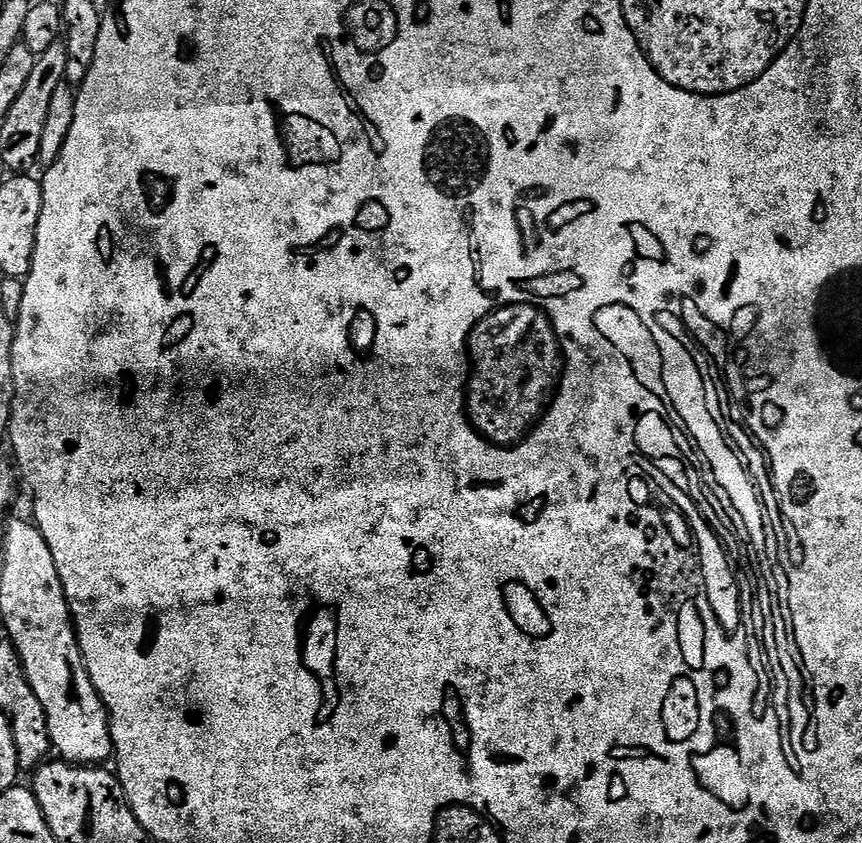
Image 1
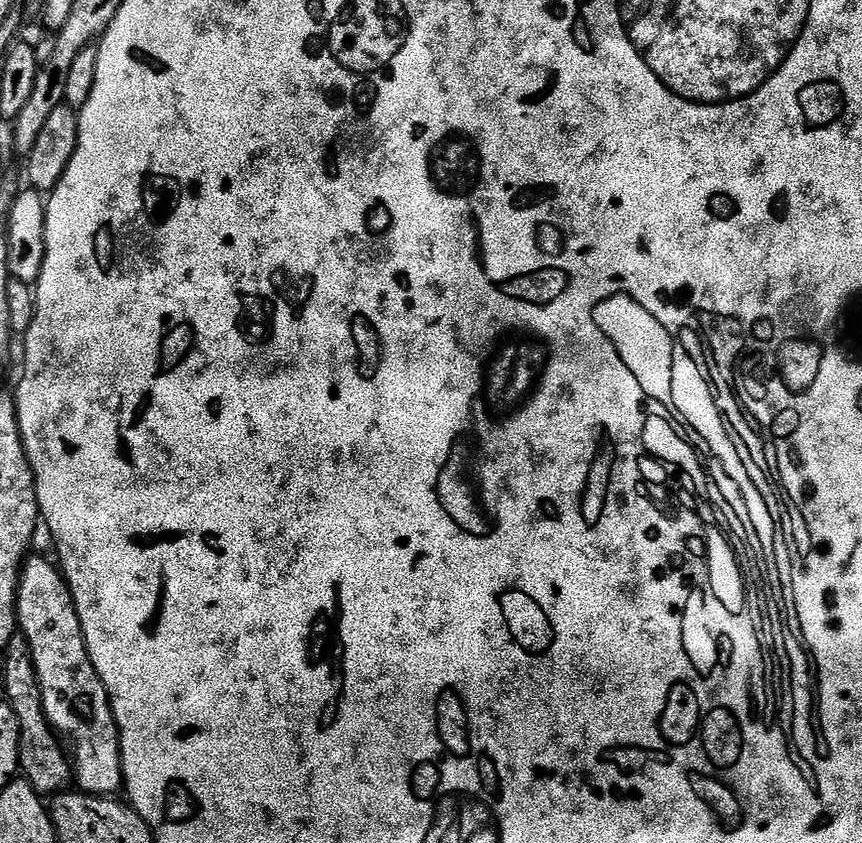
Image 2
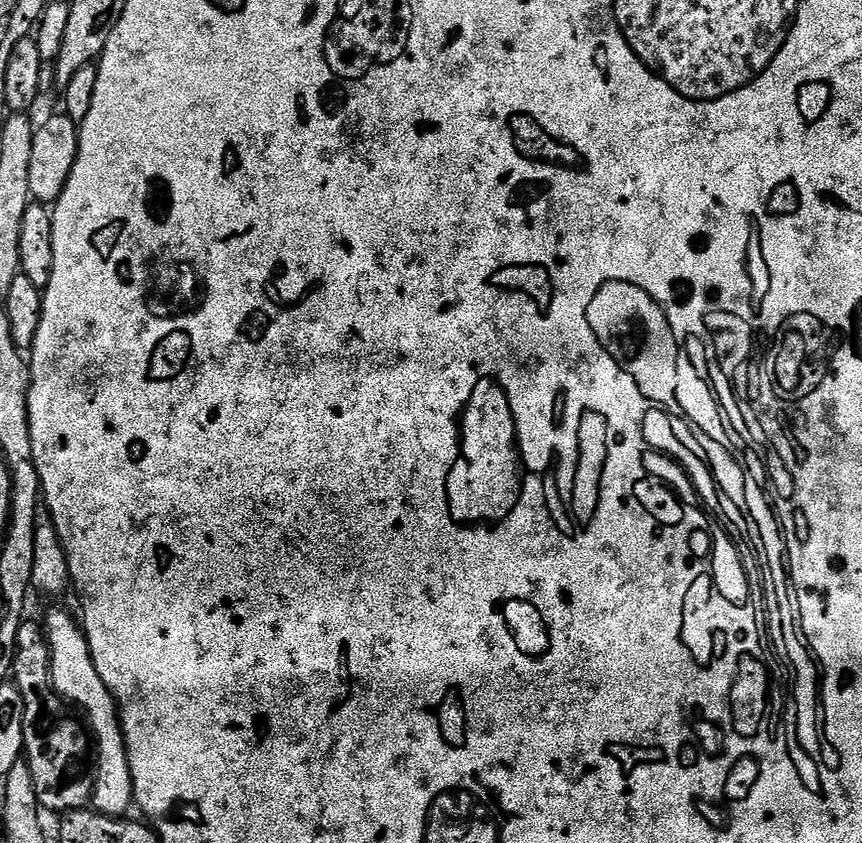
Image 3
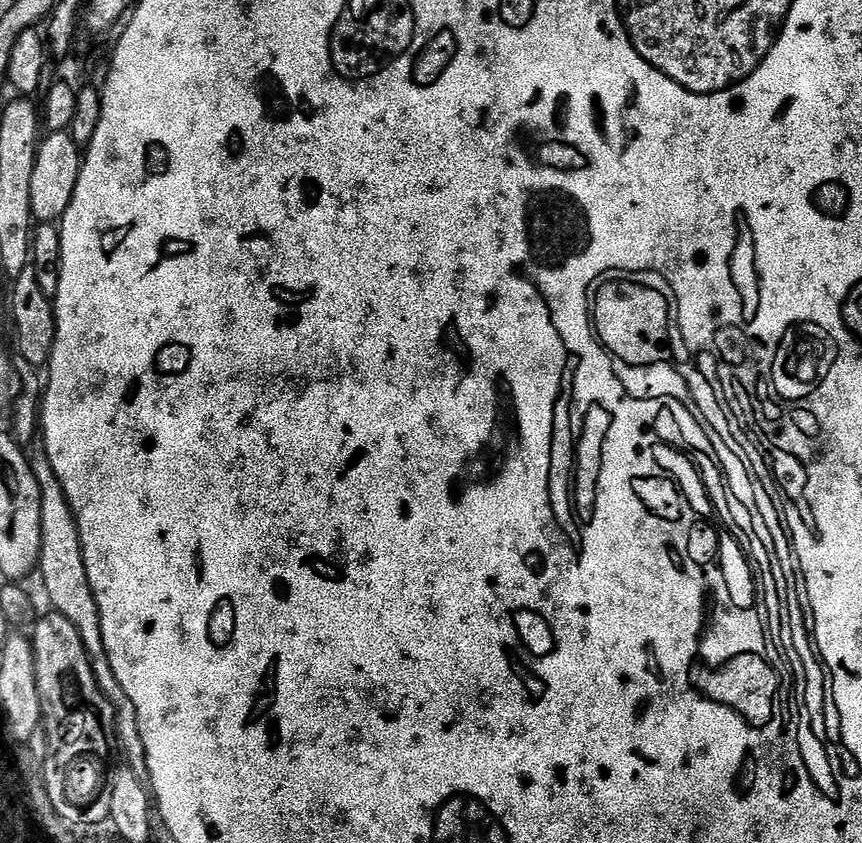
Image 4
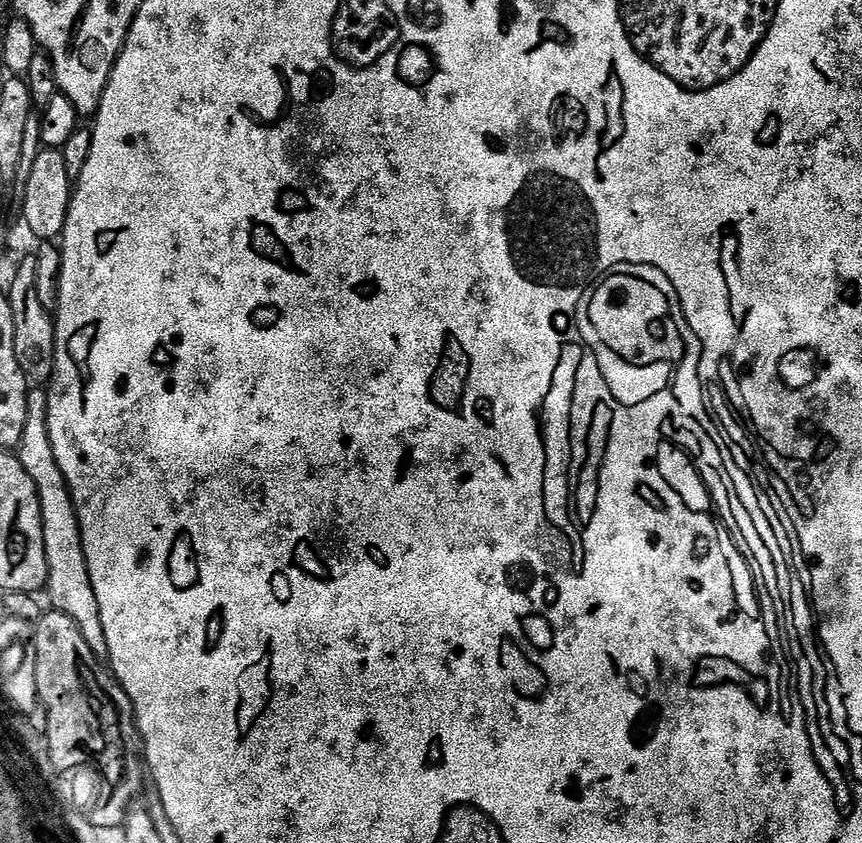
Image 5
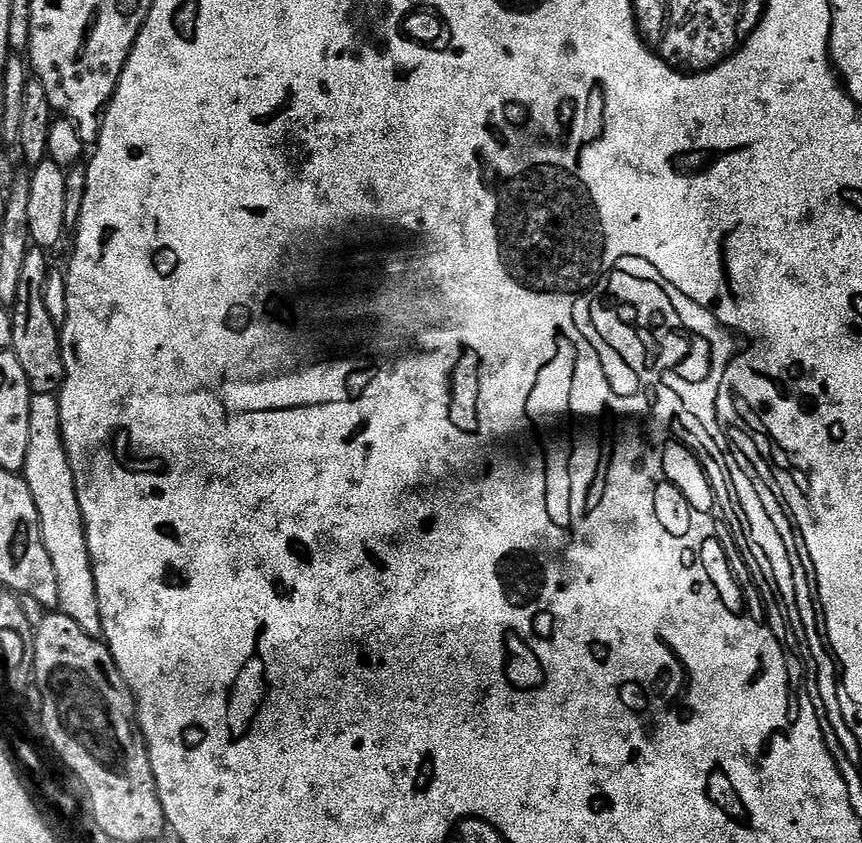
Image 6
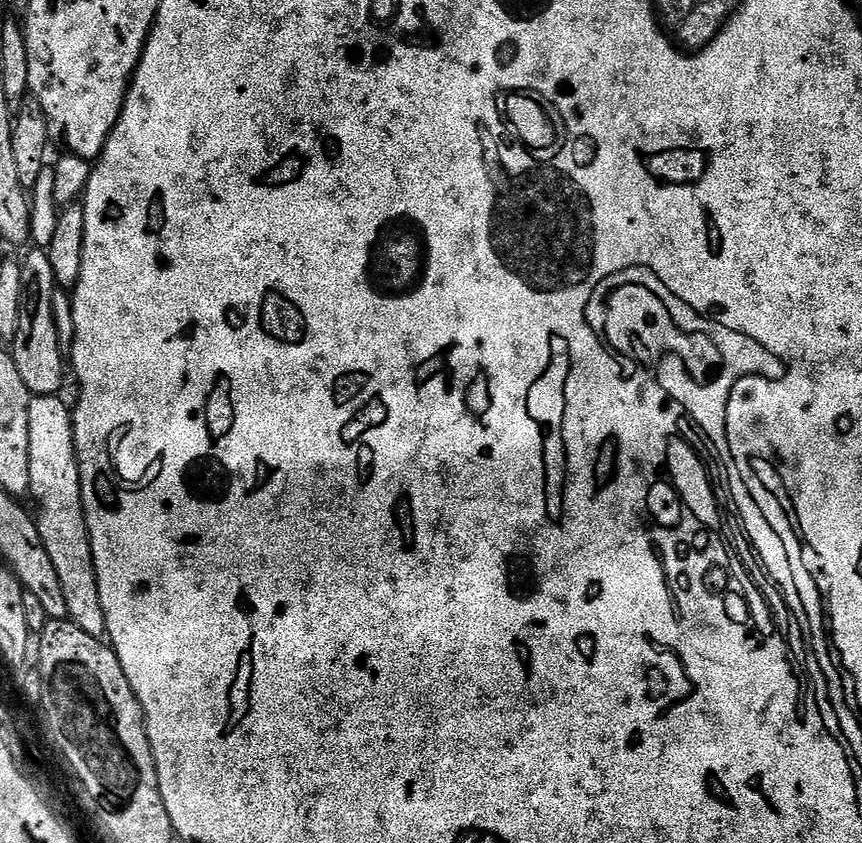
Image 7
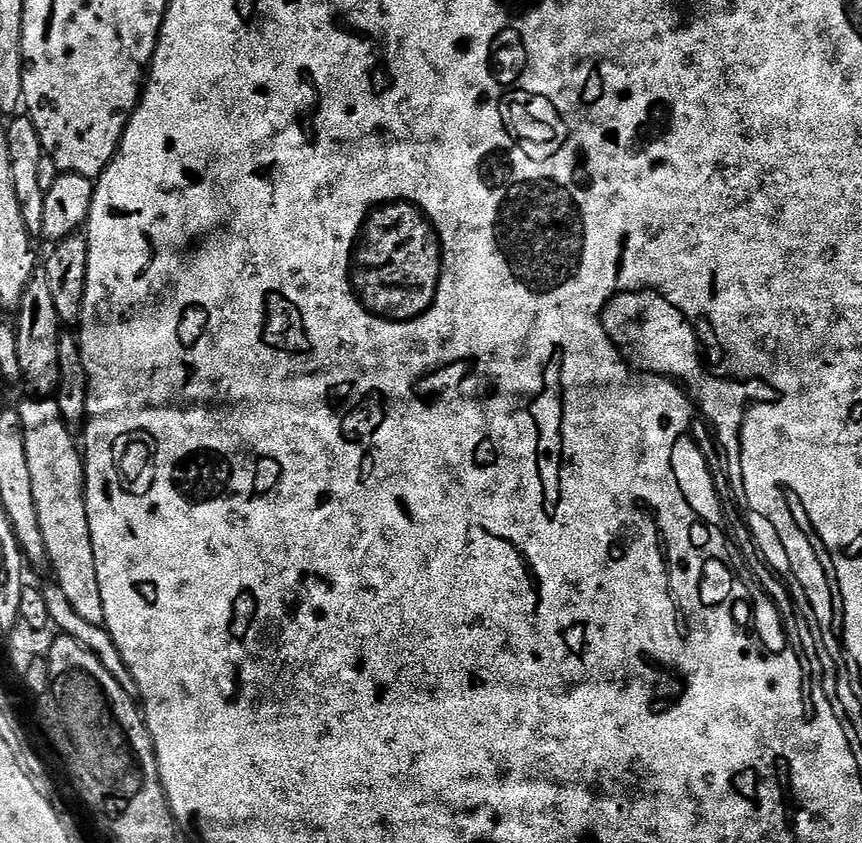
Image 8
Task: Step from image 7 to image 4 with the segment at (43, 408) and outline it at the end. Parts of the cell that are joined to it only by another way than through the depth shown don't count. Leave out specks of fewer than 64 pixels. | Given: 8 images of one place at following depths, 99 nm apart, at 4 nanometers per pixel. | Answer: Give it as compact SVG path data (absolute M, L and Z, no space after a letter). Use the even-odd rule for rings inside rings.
M40 454L30 460L32 473L40 487L40 563L38 576L44 579L44 592L55 611L60 612L70 620L78 630L88 651L88 660L92 664L92 672L96 675L96 683L100 691L108 696L112 693L114 670L108 665L108 655L100 634L100 615L96 599L88 586L86 568L80 550L80 535L76 530L76 520L72 517L72 508L64 496L60 483L54 474L48 460Z

